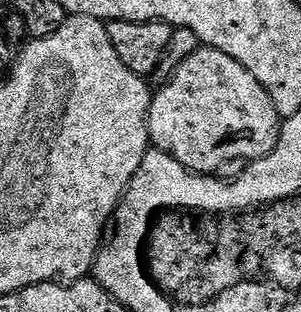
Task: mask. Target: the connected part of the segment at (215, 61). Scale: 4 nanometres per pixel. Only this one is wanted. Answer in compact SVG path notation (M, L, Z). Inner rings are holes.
M201 46L159 87L148 111L151 147L170 154L192 172L214 174L224 160L261 160L278 146L282 117L270 94L242 62L222 50Z

